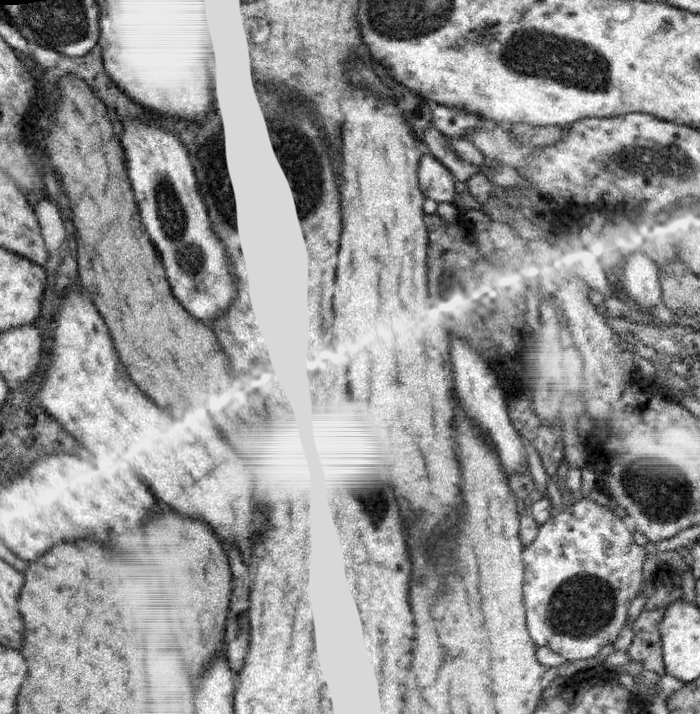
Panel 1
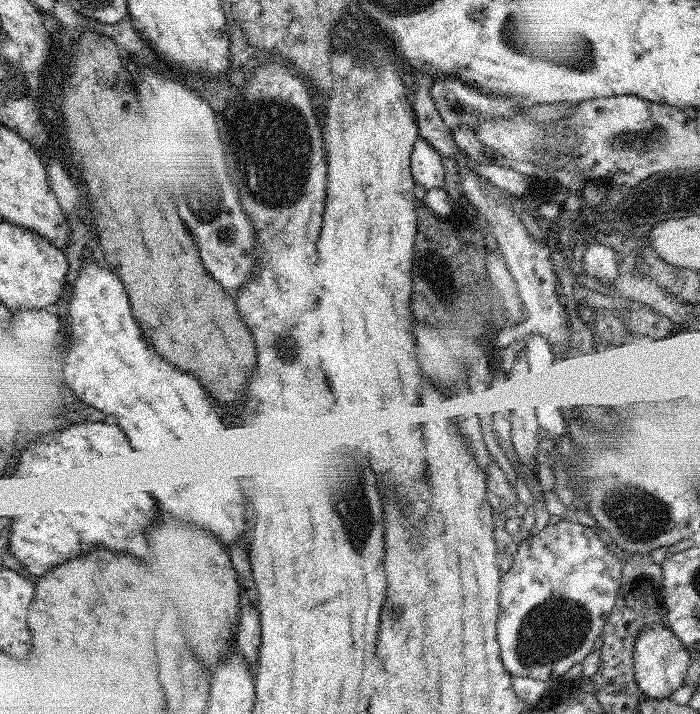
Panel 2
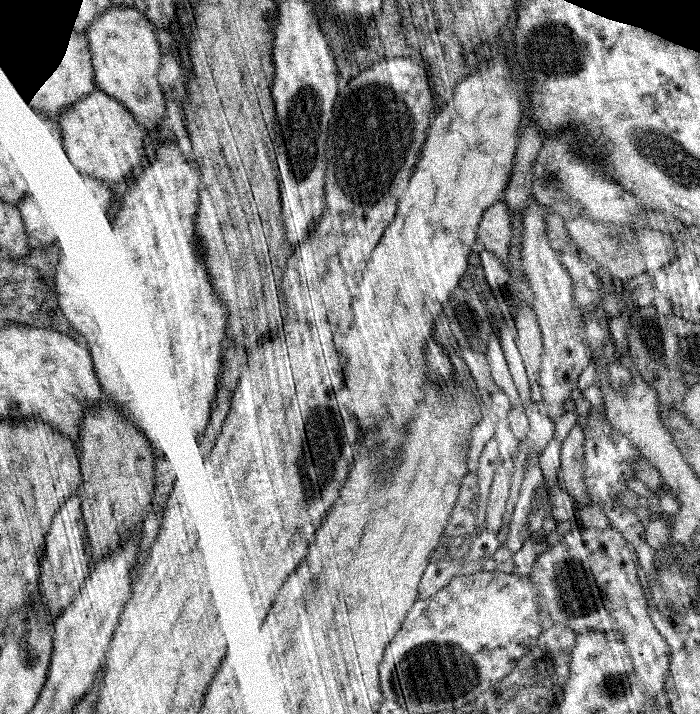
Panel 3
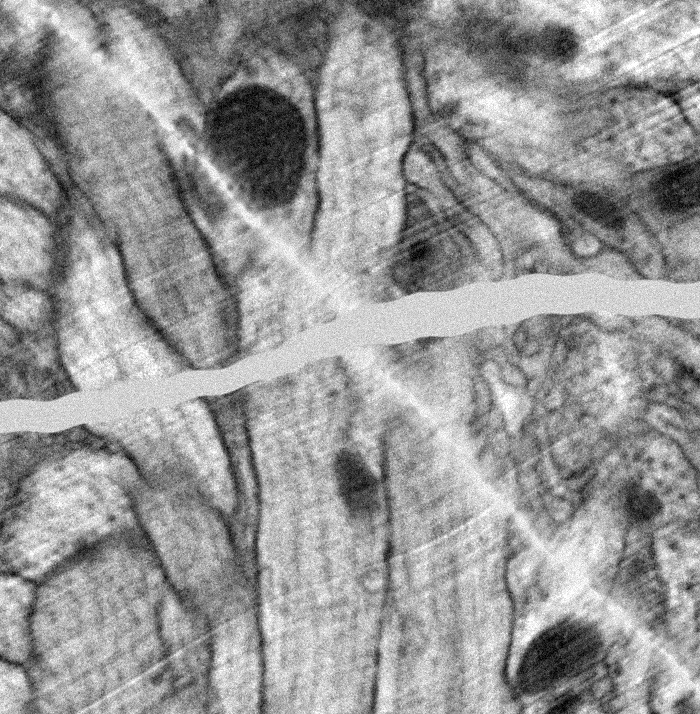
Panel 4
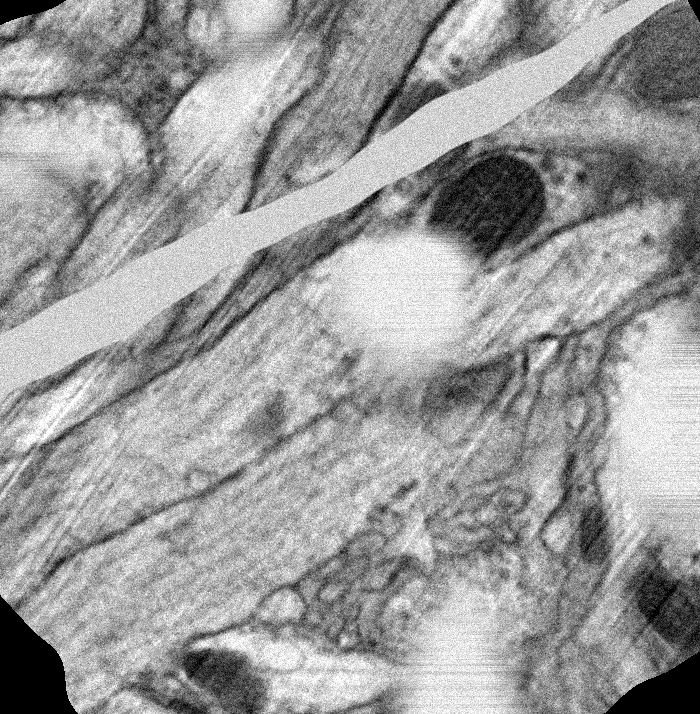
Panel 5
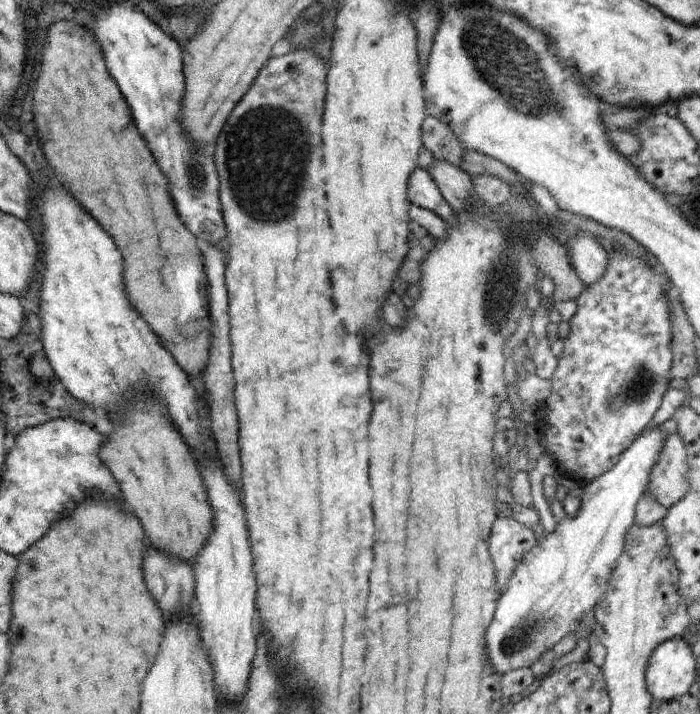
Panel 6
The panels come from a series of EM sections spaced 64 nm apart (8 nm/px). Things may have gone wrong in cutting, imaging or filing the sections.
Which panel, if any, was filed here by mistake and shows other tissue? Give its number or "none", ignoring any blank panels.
none

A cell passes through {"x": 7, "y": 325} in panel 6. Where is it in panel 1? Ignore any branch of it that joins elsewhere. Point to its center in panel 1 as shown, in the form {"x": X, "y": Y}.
{"x": 16, "y": 354}

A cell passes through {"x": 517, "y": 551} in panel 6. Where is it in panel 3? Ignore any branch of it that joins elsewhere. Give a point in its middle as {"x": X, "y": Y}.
{"x": 435, "y": 576}

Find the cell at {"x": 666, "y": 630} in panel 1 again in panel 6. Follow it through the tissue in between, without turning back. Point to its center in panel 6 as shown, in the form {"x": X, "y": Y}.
{"x": 672, "y": 669}

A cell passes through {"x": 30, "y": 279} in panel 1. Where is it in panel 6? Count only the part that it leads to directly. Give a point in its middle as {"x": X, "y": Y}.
{"x": 1, "y": 254}

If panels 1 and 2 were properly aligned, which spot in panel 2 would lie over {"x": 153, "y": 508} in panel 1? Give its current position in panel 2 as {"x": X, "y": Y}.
{"x": 165, "y": 527}

